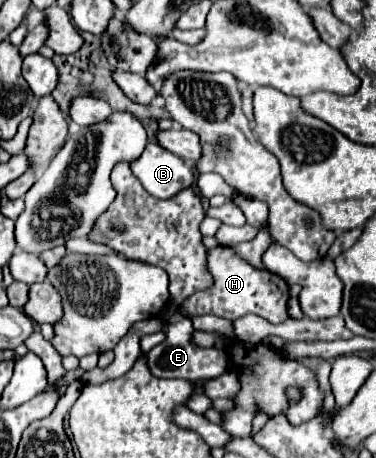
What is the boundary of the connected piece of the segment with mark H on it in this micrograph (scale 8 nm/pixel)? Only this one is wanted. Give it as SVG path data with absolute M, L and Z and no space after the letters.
M209 248L207 250L207 270L213 276L213 286L195 292L183 302L183 310L191 316L197 314L215 314L227 320L237 320L245 314L257 314L271 324L281 324L289 318L287 314L287 300L289 300L289 284L267 270L251 268L233 248Z

